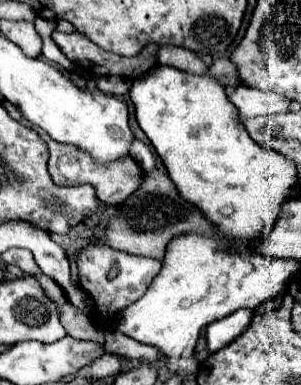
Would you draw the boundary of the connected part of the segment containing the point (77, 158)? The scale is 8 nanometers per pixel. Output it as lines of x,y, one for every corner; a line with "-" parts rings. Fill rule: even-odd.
48,133
46,137
42,137
48,143
50,149
50,175
54,179
54,183
58,185
80,185
80,183
90,183
96,187
96,195
102,203
118,207
122,205
122,201
126,201
140,185
144,179
144,171
142,167
132,159
132,157
120,157
108,165
96,165
92,155
74,147
74,145
66,145
66,143
58,143
54,141

